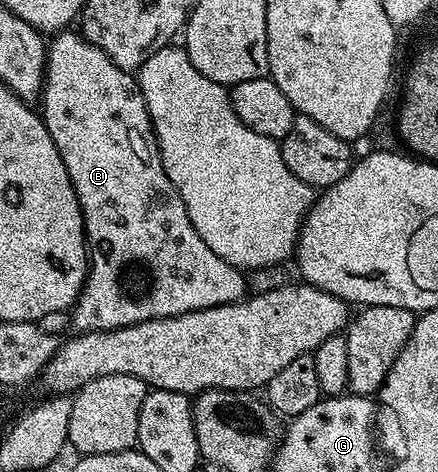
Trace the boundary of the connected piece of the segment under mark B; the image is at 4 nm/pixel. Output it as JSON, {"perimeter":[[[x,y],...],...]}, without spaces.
{"perimeter":[[[64,30],[50,41],[47,48],[47,74],[43,78],[43,91],[41,93],[41,115],[49,134],[53,138],[53,146],[57,146],[57,154],[61,154],[61,162],[65,162],[65,170],[73,182],[73,190],[79,199],[79,205],[83,211],[83,231],[87,234],[89,245],[89,267],[87,270],[87,281],[83,284],[83,291],[79,299],[73,305],[70,313],[71,320],[75,323],[74,331],[80,332],[104,332],[105,330],[117,330],[125,326],[133,326],[137,322],[156,320],[157,318],[169,318],[180,316],[193,310],[205,310],[222,304],[232,304],[235,300],[244,299],[249,292],[249,280],[240,269],[225,262],[225,258],[217,258],[205,242],[201,242],[201,234],[193,226],[189,218],[189,210],[185,210],[185,202],[181,202],[181,194],[169,182],[165,174],[163,160],[159,156],[159,143],[155,140],[155,129],[151,127],[151,115],[147,112],[143,92],[139,89],[136,77],[126,68],[118,68],[97,46],[93,46],[78,31]]]}

